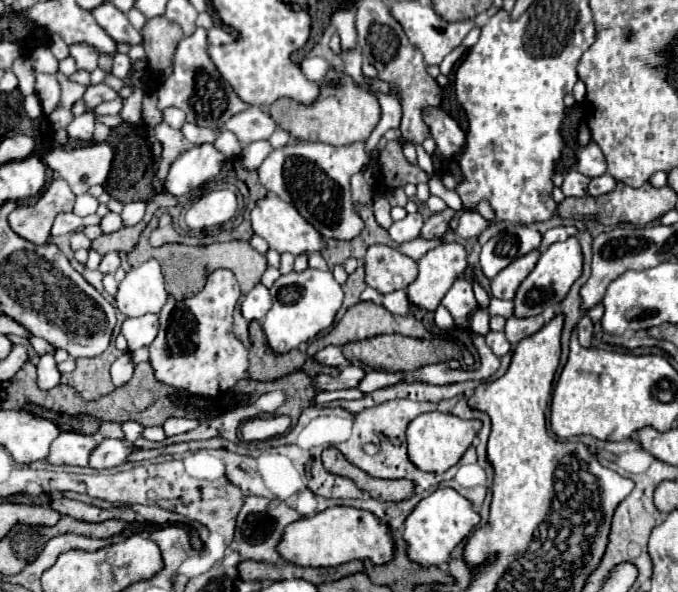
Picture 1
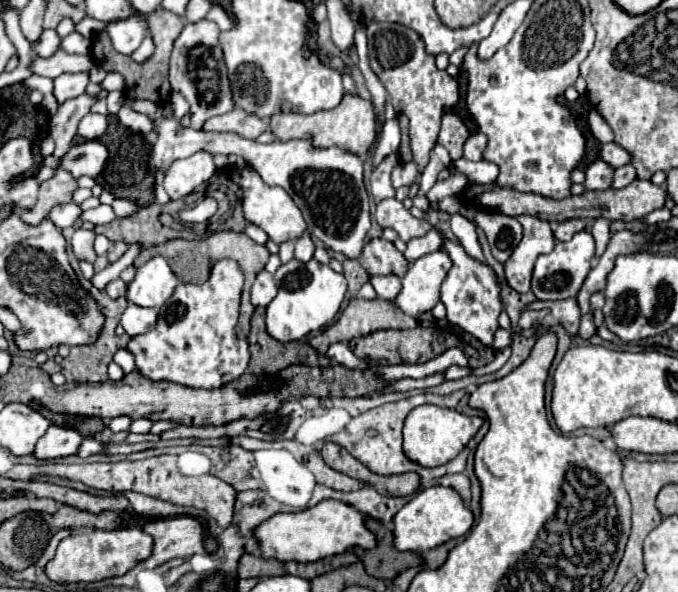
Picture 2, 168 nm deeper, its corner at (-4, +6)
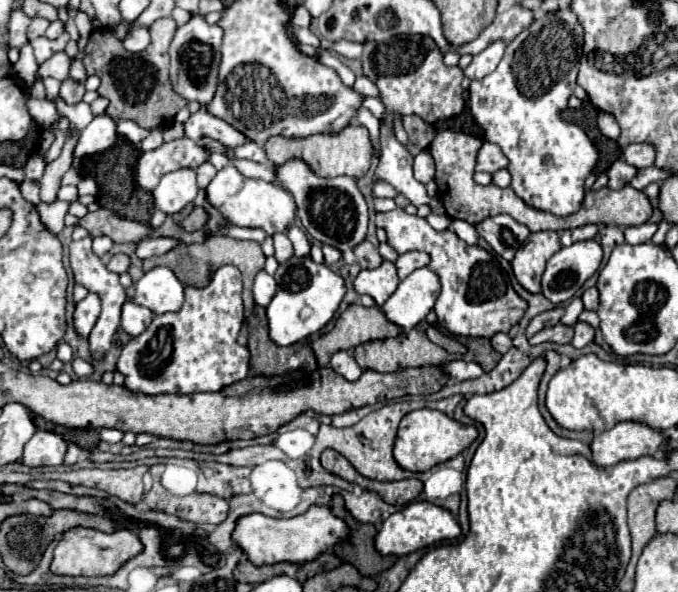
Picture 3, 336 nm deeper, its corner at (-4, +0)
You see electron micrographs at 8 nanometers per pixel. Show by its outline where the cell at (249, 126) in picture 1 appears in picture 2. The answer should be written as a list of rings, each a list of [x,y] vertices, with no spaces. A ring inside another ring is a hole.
[[[233,109],[225,115],[211,117],[205,125],[205,131],[219,131],[219,133],[237,133],[245,139],[257,139],[265,129],[267,123],[255,115],[245,113],[243,109]]]

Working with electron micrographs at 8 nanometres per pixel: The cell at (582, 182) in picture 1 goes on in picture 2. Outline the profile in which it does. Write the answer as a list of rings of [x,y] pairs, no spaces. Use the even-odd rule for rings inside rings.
[[[595,161],[585,169],[585,187],[587,189],[609,189],[613,183],[615,167],[605,161]]]

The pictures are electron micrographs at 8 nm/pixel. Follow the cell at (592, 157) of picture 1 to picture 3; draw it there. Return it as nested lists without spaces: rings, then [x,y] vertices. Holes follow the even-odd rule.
[[[633,143],[633,145],[627,145],[623,147],[621,151],[621,157],[627,165],[631,167],[637,167],[637,169],[643,169],[643,167],[651,167],[653,165],[653,159],[655,159],[655,151],[653,147],[645,145],[645,143]]]

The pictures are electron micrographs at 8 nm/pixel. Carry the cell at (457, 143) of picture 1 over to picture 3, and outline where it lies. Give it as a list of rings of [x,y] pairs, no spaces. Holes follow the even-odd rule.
[[[485,141],[485,143],[483,143],[483,147],[479,149],[475,171],[495,173],[495,171],[505,169],[505,167],[507,167],[507,159],[505,159],[505,155],[501,153],[501,149],[499,149],[495,143]]]

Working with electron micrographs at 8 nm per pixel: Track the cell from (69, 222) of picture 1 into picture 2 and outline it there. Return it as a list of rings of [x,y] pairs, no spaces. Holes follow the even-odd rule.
[[[63,203],[63,205],[55,205],[49,213],[49,219],[59,227],[59,229],[65,229],[65,227],[71,227],[73,223],[77,223],[77,219],[81,217],[81,209],[79,205],[75,203]]]

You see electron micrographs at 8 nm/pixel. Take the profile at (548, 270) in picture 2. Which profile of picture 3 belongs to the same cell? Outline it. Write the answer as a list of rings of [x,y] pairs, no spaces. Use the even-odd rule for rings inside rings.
[[[577,241],[561,247],[545,267],[541,277],[541,293],[553,303],[561,305],[575,297],[581,285],[599,271],[603,249],[597,241]]]

